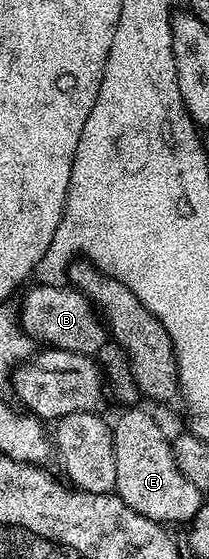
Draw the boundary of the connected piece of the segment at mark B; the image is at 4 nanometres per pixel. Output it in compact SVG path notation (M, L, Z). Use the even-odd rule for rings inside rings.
M36 286L26 293L19 306L19 322L29 338L49 349L96 356L107 341L107 328L97 308L80 291L68 286Z

